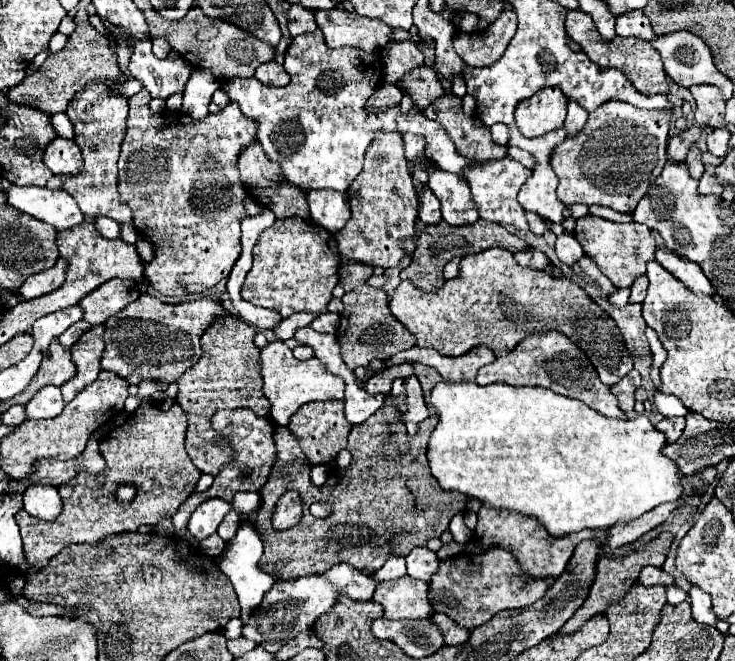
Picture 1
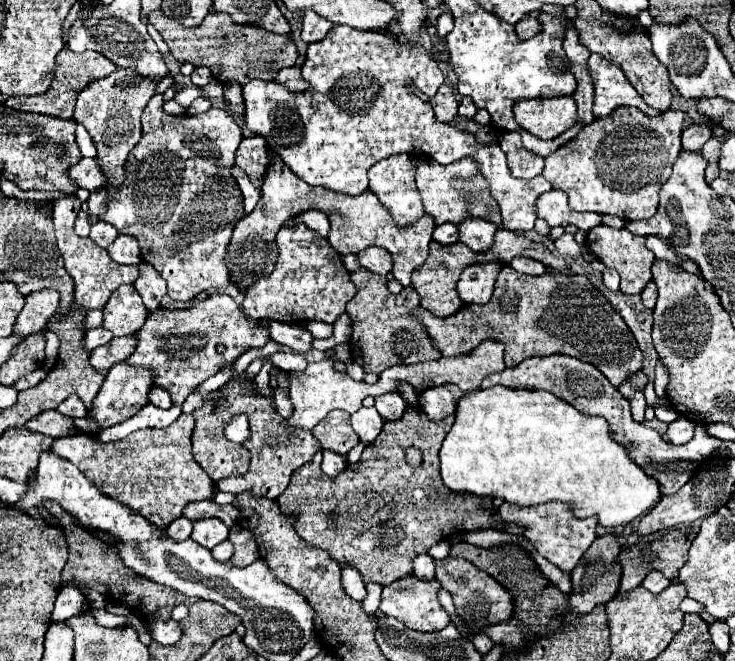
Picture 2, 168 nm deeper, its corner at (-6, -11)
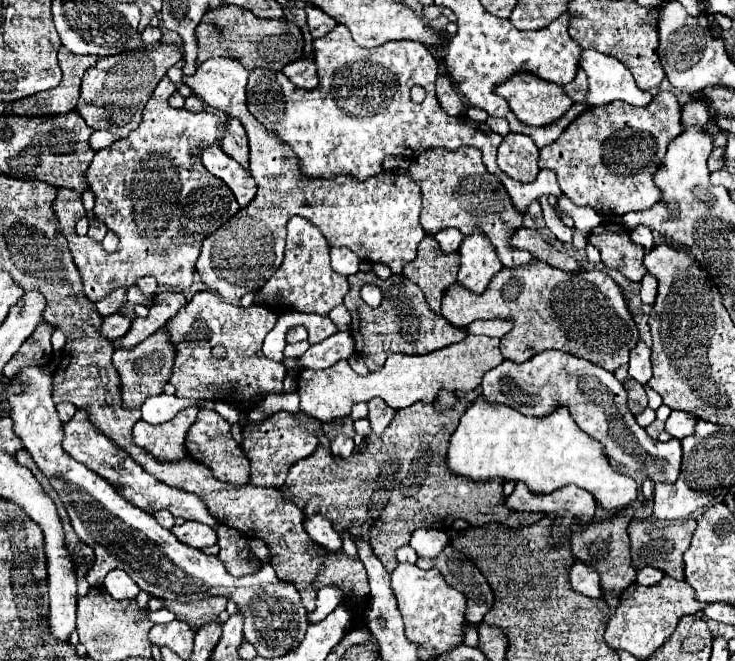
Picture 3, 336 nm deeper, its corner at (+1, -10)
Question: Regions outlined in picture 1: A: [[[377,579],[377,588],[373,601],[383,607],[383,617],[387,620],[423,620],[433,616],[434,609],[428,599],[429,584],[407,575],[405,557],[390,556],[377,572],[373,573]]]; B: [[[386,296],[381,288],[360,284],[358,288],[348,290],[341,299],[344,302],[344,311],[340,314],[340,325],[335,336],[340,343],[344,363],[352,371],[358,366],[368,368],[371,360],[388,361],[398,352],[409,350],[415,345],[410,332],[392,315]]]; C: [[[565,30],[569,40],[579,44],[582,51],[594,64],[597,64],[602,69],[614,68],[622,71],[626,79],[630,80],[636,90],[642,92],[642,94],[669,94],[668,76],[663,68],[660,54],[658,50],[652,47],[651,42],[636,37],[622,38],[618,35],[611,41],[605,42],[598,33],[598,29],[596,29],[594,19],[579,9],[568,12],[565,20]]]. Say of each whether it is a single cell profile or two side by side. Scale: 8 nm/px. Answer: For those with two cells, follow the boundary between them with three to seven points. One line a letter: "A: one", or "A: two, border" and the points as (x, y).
A: two, border (406, 575), (391, 579), (377, 583)
B: one
C: one

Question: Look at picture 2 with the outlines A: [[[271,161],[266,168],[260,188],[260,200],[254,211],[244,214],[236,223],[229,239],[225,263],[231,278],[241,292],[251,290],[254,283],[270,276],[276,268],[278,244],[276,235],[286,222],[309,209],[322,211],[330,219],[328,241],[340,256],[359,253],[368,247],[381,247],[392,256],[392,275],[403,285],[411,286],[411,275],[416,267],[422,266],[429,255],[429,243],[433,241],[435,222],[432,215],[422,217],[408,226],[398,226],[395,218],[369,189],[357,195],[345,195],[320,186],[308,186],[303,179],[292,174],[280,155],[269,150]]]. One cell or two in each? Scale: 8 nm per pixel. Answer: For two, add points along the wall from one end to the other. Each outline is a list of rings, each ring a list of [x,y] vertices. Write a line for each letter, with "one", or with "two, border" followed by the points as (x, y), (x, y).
A: one

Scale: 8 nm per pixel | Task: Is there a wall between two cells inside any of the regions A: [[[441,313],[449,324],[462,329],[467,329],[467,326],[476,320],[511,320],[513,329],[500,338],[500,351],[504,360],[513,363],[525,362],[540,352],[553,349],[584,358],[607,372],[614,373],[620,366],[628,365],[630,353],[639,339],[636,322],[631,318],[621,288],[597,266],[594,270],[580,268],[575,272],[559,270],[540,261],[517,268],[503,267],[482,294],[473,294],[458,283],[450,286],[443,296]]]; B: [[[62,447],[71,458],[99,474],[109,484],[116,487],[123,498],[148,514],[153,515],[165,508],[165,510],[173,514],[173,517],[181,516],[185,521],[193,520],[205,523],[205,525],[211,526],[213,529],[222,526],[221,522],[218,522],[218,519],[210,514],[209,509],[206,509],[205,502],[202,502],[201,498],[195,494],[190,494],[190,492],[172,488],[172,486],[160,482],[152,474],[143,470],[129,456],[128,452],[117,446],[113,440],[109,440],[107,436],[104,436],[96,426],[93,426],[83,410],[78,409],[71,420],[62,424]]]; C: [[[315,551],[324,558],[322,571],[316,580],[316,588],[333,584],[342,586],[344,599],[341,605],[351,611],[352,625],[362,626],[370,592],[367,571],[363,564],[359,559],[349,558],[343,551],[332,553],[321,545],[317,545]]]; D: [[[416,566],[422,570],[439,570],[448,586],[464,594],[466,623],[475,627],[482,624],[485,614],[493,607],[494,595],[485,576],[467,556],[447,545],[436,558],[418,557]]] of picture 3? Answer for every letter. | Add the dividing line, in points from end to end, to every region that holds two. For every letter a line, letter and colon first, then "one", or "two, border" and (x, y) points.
A: one
B: one
C: one
D: one

